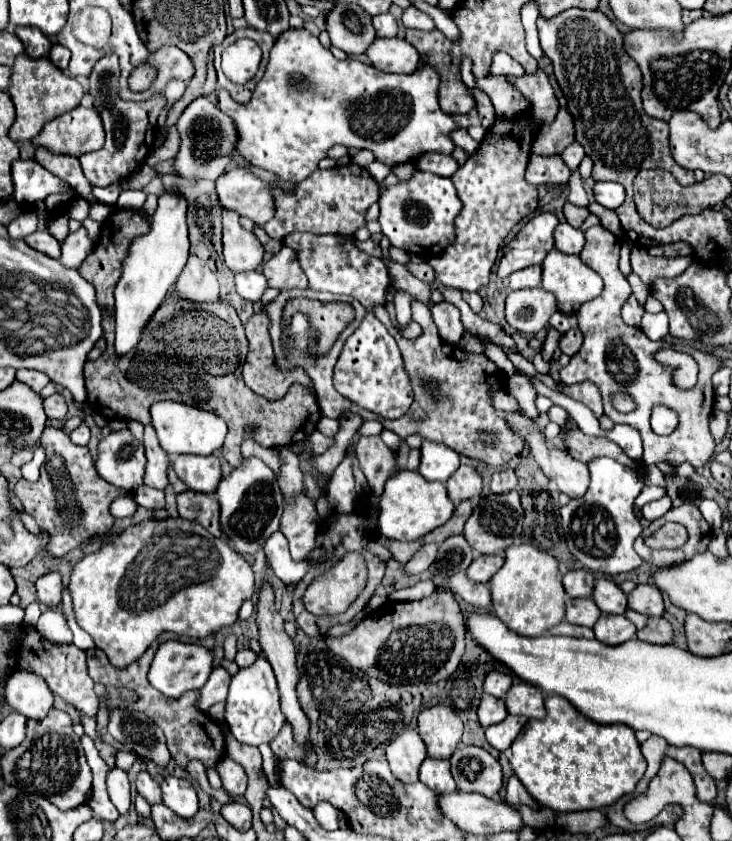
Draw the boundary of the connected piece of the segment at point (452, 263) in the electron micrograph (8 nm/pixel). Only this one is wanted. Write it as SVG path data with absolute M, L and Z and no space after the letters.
M538 68L534 74L506 76L506 80L522 92L522 96L528 100L528 108L520 118L498 118L484 136L484 148L478 148L476 154L472 154L452 176L458 198L462 200L462 210L460 216L456 216L454 242L440 256L428 260L436 272L434 280L428 284L430 290L450 286L462 292L478 292L484 288L496 262L498 248L508 232L538 208L538 188L528 184L524 174L536 130L540 126L550 126L556 120L560 102L548 74L542 68Z

